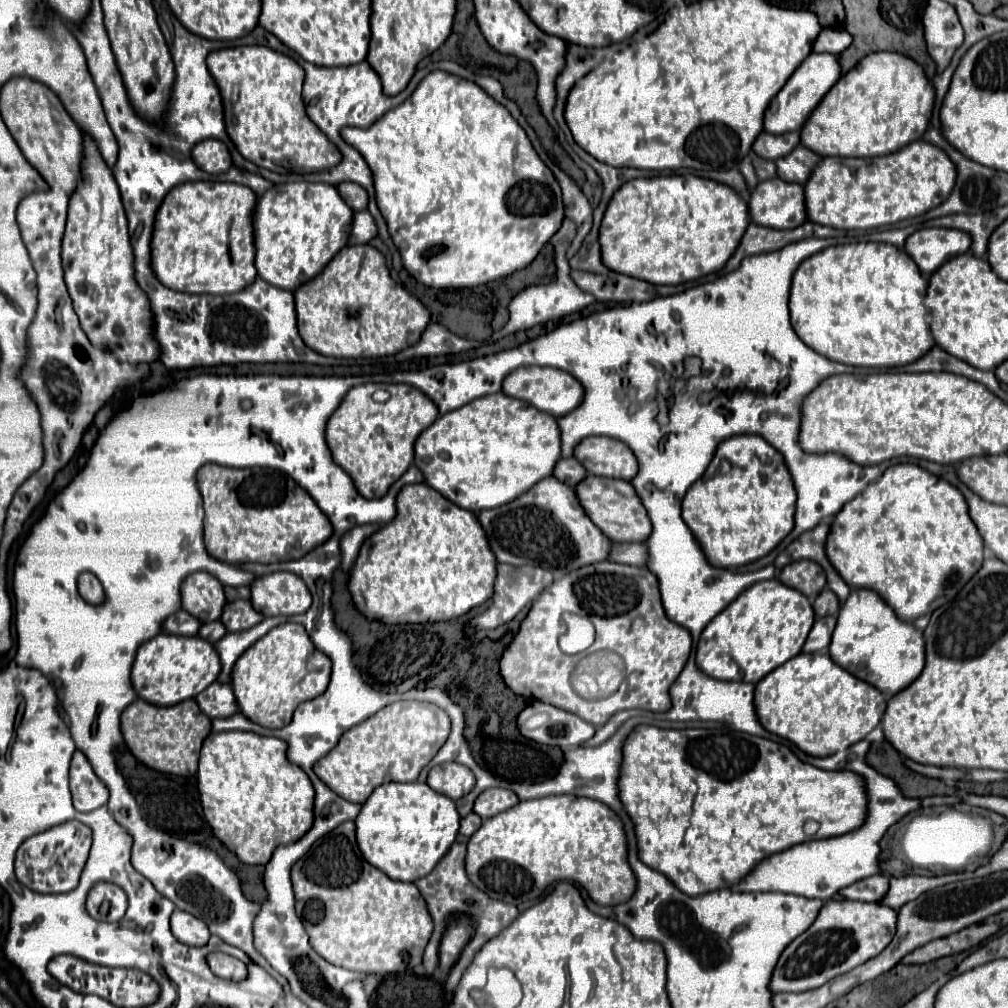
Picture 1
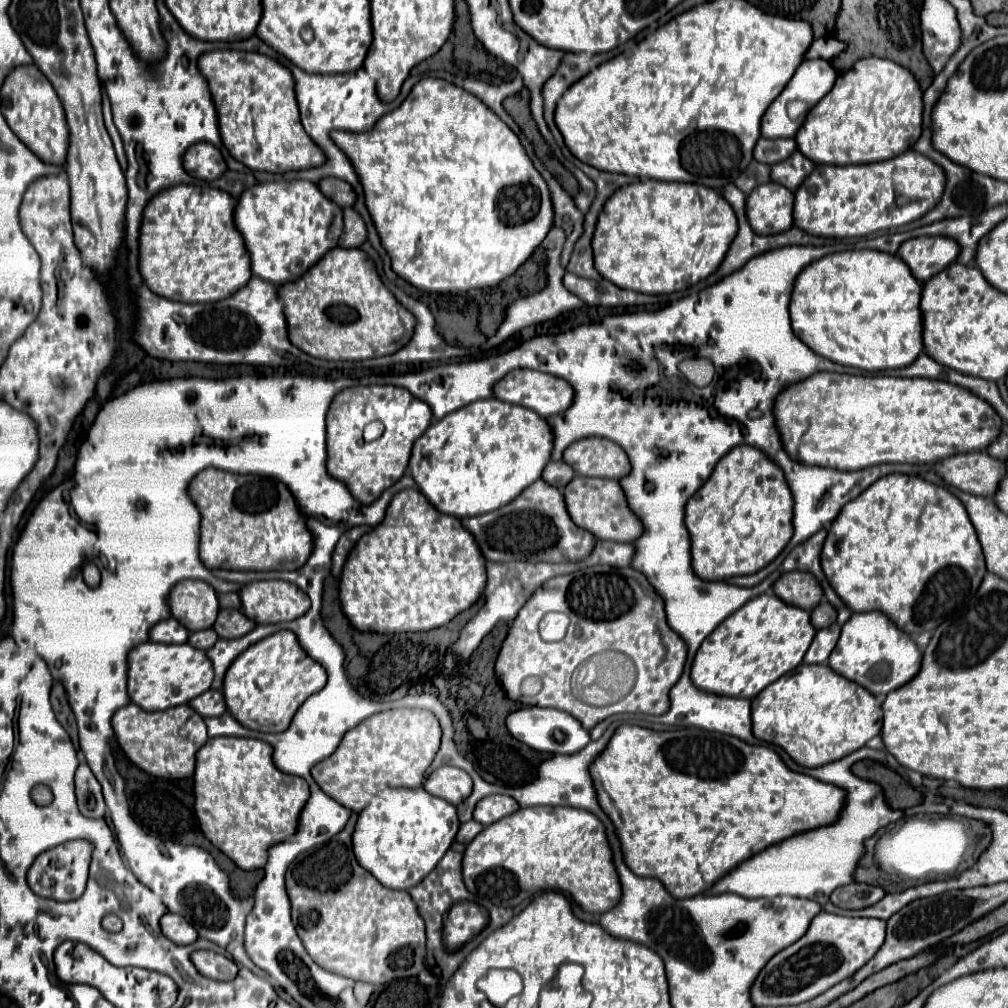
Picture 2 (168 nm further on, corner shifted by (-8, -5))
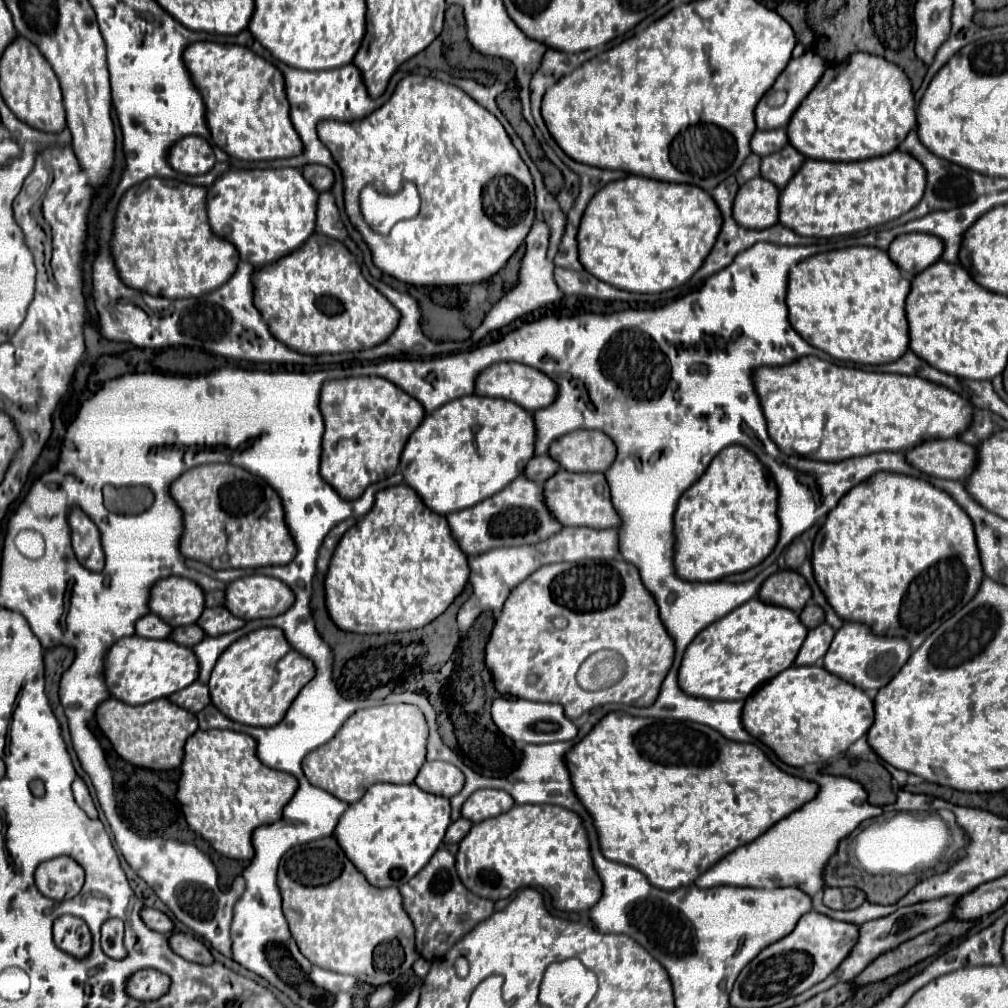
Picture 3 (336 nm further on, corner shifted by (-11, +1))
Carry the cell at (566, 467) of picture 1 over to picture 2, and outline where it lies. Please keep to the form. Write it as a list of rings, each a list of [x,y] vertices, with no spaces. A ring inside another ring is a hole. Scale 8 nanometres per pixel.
[[[549,461],[541,473],[541,479],[545,479],[545,483],[563,489],[563,485],[567,485],[567,481],[573,477],[573,471],[567,463],[563,461]]]

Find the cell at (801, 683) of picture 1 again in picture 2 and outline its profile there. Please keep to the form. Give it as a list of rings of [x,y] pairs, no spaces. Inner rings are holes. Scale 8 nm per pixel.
[[[801,663],[751,701],[753,735],[781,747],[803,767],[821,767],[861,749],[871,737],[879,735],[881,719],[883,711],[877,699],[827,665]]]

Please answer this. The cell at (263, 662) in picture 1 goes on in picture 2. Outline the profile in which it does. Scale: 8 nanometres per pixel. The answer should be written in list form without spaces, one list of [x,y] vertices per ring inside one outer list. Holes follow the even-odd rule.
[[[277,631],[253,643],[229,665],[223,679],[223,697],[227,711],[243,727],[263,733],[281,733],[289,727],[301,703],[309,695],[317,693],[325,683],[325,669],[317,661],[309,659],[309,655],[299,647],[295,633]]]

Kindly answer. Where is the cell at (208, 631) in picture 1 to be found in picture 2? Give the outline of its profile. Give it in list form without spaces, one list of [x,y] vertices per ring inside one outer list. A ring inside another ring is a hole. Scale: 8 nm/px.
[[[213,629],[195,631],[195,633],[191,633],[189,639],[187,639],[187,643],[189,643],[191,647],[197,647],[197,649],[201,649],[201,651],[211,649],[211,647],[215,645],[215,641],[217,641],[217,635],[215,635]]]

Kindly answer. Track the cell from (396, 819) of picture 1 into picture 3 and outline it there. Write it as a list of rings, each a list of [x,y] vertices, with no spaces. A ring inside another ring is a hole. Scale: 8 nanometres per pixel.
[[[376,783],[366,791],[358,803],[352,803],[346,813],[340,817],[336,825],[336,839],[344,849],[346,857],[364,873],[364,877],[376,887],[400,887],[410,881],[438,851],[450,819],[450,801],[446,797],[438,797],[422,791],[418,785],[394,785],[394,783]]]

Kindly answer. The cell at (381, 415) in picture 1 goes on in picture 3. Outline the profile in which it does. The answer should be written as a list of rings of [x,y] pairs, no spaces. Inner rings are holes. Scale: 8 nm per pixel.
[[[346,377],[326,381],[320,393],[320,411],[326,425],[322,439],[320,475],[344,499],[358,499],[368,485],[394,475],[402,455],[402,445],[406,445],[406,437],[410,437],[410,433],[418,427],[418,421],[422,421],[426,415],[418,399],[402,393],[402,389],[390,385],[390,381],[382,377]]]

